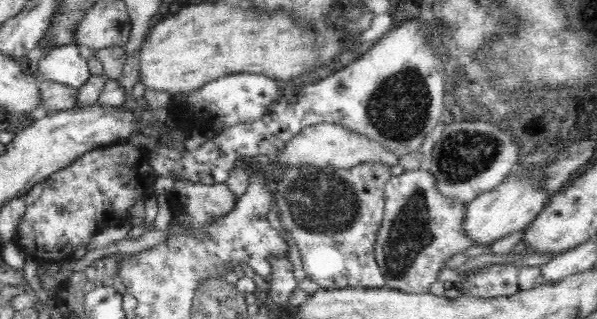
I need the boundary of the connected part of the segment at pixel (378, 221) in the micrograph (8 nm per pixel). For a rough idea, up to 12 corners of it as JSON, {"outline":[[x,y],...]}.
{"outline":[[391,167],[287,168],[282,229],[323,289],[383,288]]}

